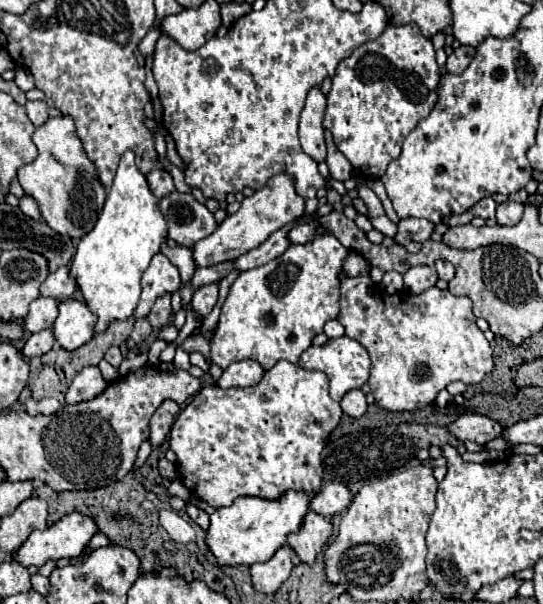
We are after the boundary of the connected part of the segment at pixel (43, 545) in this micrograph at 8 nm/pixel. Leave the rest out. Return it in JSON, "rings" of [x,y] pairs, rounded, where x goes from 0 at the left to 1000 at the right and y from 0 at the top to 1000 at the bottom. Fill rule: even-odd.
{"rings":[[[125,849],[114,859],[107,859],[103,866],[96,866],[92,873],[85,873],[81,879],[59,879],[59,886],[48,892],[48,899],[33,909],[29,929],[37,929],[48,939],[55,939],[55,935],[77,939],[92,925],[107,929],[118,922],[125,922],[125,925],[144,922],[177,882],[180,882],[180,873],[169,856],[147,853],[147,849]]]}

